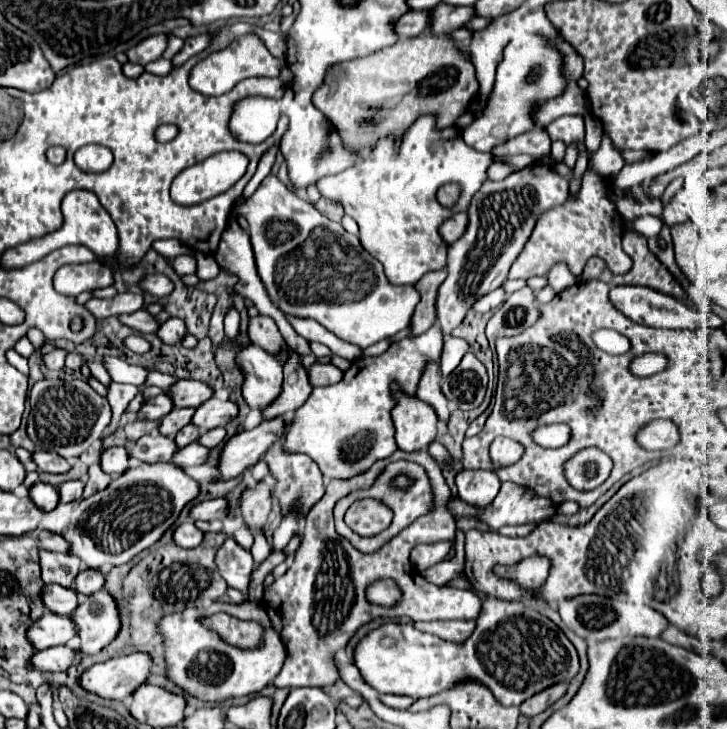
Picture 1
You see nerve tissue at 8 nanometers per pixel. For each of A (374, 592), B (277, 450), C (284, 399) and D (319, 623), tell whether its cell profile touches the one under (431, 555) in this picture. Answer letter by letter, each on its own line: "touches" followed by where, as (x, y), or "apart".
A: apart
B: apart
C: apart
D: touches (424, 543)

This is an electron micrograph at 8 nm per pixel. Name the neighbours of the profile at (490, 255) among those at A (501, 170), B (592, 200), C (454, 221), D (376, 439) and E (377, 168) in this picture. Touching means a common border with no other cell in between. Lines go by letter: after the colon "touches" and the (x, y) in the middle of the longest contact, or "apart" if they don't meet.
A: touches (500, 179)
B: touches (534, 227)
C: touches (464, 231)
D: touches (440, 328)
E: touches (474, 193)

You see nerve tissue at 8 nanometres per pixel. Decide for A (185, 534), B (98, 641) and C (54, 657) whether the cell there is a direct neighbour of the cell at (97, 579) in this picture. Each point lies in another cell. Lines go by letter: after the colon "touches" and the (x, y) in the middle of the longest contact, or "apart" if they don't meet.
A: apart
B: touches (91, 593)
C: apart

